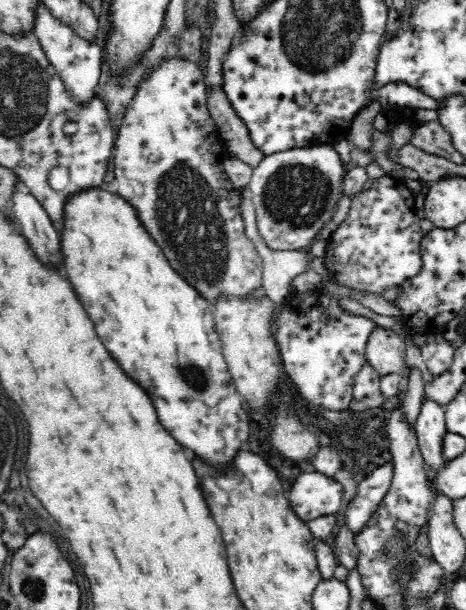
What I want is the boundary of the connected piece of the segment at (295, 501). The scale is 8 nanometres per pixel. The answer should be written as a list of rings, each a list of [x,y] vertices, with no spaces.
[[[308,469],[305,474],[299,474],[293,488],[289,488],[289,500],[301,521],[337,515],[341,510],[343,486],[335,478]]]

